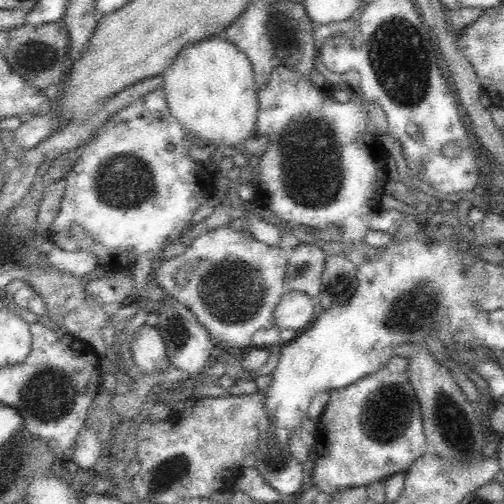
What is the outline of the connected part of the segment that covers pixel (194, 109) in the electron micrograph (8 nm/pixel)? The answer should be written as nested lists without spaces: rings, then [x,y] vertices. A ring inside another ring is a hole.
[[[212,36],[190,44],[178,52],[176,60],[162,74],[162,88],[166,95],[169,113],[185,130],[206,142],[206,145],[235,148],[255,134],[256,120],[260,114],[258,83],[255,81],[252,65],[246,55],[231,42]]]

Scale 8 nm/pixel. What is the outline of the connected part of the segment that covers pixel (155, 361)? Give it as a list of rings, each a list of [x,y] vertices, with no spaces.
[[[146,323],[132,337],[130,352],[133,367],[139,368],[141,374],[164,370],[169,364],[165,344],[158,329]]]

